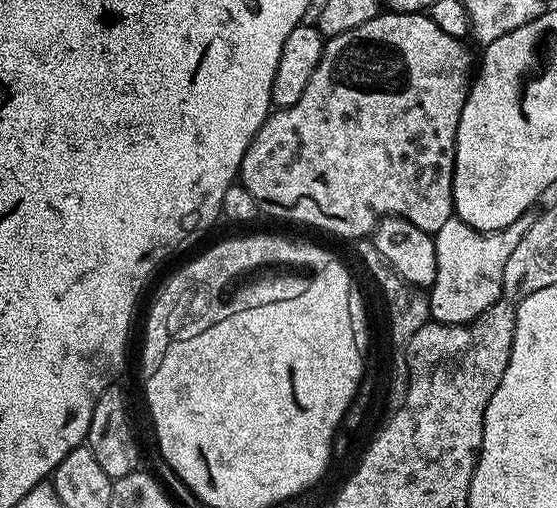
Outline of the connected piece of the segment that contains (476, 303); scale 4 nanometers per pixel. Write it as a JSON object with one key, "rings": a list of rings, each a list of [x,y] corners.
{"rings":[[[533,213],[522,214],[519,220],[510,222],[506,229],[482,234],[465,224],[456,214],[451,215],[447,223],[433,235],[437,274],[428,290],[431,319],[450,325],[465,325],[491,307],[504,292],[504,264],[534,220]]]}

